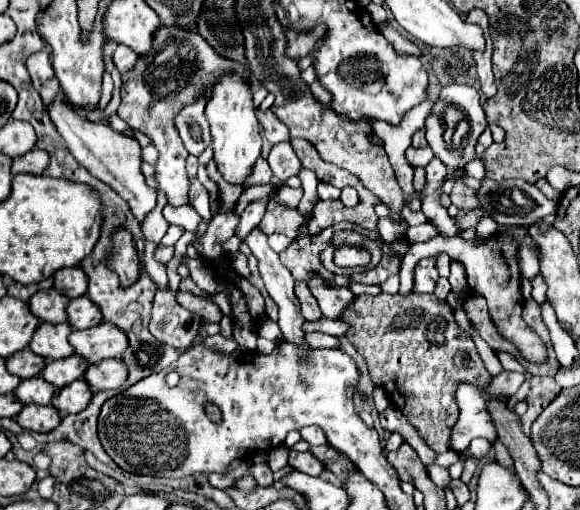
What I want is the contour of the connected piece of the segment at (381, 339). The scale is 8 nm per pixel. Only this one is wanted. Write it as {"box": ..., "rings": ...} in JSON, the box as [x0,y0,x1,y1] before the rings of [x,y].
{"box":[340,294,492,454],"rings":[[[378,294],[378,296],[356,296],[352,306],[346,308],[346,314],[340,318],[348,324],[346,338],[352,342],[352,346],[364,356],[370,372],[370,380],[374,386],[382,386],[392,404],[406,416],[406,420],[418,430],[418,434],[424,438],[424,442],[436,452],[442,454],[448,450],[450,430],[454,422],[458,420],[458,406],[454,398],[454,390],[458,382],[470,382],[478,386],[486,386],[492,376],[484,368],[484,362],[476,350],[476,344],[470,336],[466,336],[452,314],[452,308],[448,302],[438,300],[434,294]]]}

